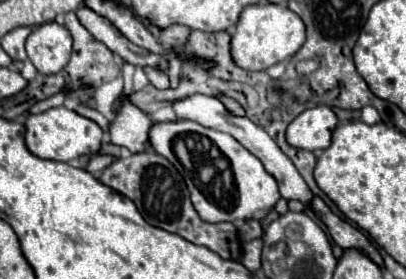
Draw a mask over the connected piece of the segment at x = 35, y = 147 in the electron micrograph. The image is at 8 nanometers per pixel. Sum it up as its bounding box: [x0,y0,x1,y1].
[25,105,103,161]

